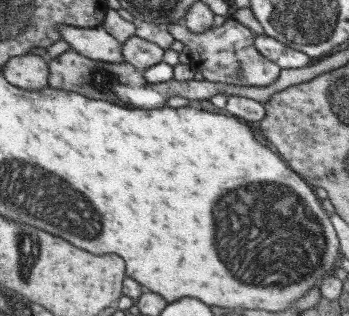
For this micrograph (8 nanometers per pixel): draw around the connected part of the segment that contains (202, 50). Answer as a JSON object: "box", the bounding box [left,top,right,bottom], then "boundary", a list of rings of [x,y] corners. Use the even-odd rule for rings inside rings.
{"box":[164,19,281,91],"boundary":[[[234,19],[225,20],[220,26],[200,34],[193,34],[183,26],[182,22],[166,23],[164,28],[171,33],[174,40],[180,41],[188,48],[191,65],[200,71],[206,81],[225,83],[240,91],[251,86],[270,85],[279,76],[281,69],[254,49],[254,33]]]}

